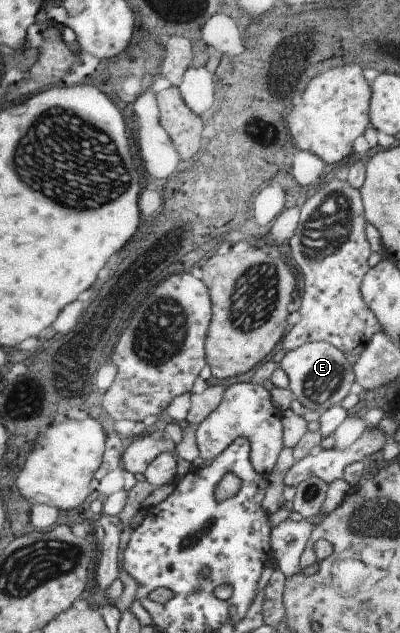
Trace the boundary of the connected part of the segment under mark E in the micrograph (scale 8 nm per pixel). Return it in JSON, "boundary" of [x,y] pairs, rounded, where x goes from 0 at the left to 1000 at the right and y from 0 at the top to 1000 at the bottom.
{"boundary":[[[783,539],[715,558],[700,577],[725,602],[723,615],[735,629],[758,643],[793,652],[855,640],[890,602],[883,567],[813,539]]]}

